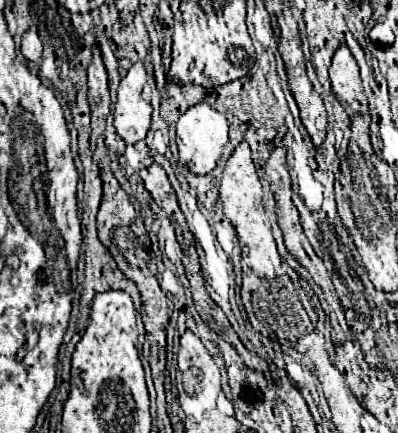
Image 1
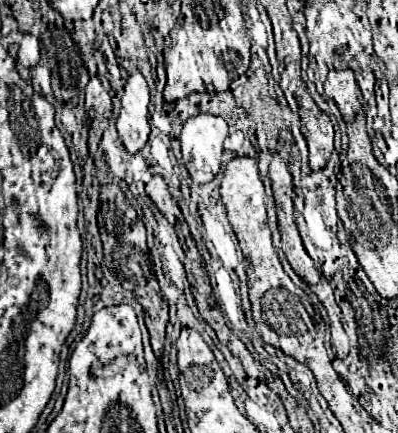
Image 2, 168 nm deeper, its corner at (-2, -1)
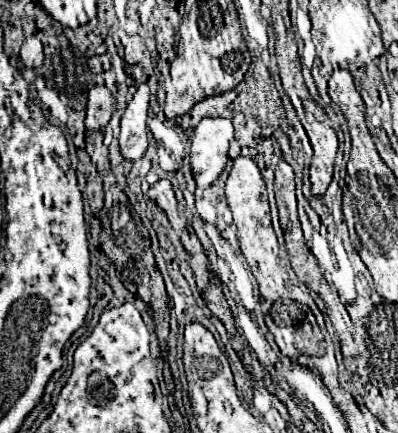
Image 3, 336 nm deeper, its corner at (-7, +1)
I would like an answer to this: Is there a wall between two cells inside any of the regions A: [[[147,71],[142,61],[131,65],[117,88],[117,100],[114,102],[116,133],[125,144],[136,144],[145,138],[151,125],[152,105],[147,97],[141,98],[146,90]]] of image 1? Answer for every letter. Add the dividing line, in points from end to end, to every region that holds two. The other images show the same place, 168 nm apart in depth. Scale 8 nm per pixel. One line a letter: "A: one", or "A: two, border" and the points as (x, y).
A: one

